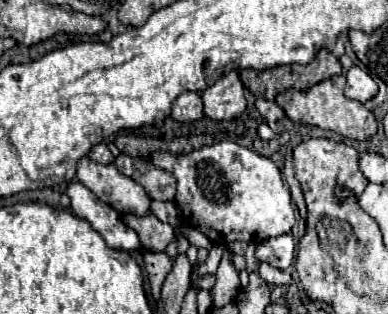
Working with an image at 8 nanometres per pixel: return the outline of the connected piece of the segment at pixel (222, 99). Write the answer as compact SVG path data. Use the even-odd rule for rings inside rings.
M237 71L223 75L221 79L215 81L215 85L201 91L201 99L205 115L217 121L239 117L247 105L245 89L241 85Z

